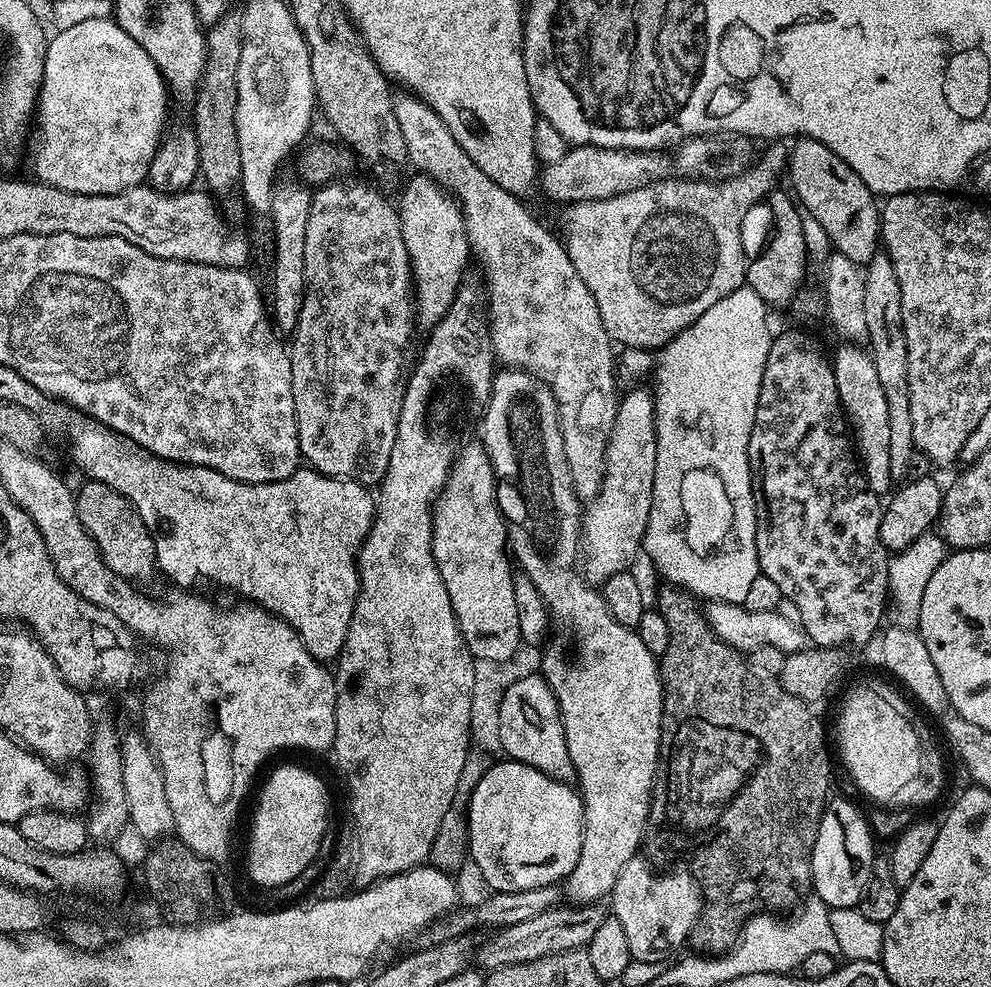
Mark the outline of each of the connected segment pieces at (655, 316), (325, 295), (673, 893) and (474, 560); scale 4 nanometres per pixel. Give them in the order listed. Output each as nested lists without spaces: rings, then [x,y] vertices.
[[[776,142],[769,143],[764,153],[759,153],[758,159],[752,167],[741,176],[734,176],[731,180],[723,182],[709,182],[699,178],[681,178],[672,174],[667,178],[652,181],[651,184],[643,184],[641,188],[630,189],[628,192],[618,193],[617,196],[602,198],[601,200],[577,200],[569,203],[564,212],[564,232],[562,231],[562,243],[568,249],[570,262],[574,262],[574,270],[578,270],[578,278],[586,282],[586,290],[594,296],[594,302],[598,304],[598,314],[602,316],[602,326],[606,326],[606,334],[617,345],[624,348],[642,348],[645,350],[659,350],[675,338],[686,326],[690,326],[714,302],[722,302],[726,294],[734,290],[745,287],[746,284],[746,255],[744,256],[744,219],[748,216],[748,211],[756,203],[763,201],[768,193],[777,187],[776,179],[781,179],[786,168],[786,156],[781,145]]]
[[[333,179],[331,182],[317,187],[312,192],[312,205],[310,206],[310,222],[306,222],[306,242],[304,243],[304,261],[306,262],[306,278],[304,279],[304,301],[302,302],[302,314],[298,314],[298,326],[290,334],[292,348],[290,344],[290,355],[292,357],[292,389],[294,390],[294,414],[296,415],[296,425],[298,426],[298,442],[300,443],[300,454],[303,463],[307,467],[313,468],[315,472],[320,472],[323,476],[332,476],[335,480],[353,480],[365,486],[379,485],[386,474],[386,466],[390,466],[390,450],[394,450],[394,434],[398,430],[398,414],[400,413],[400,403],[404,397],[404,384],[402,377],[405,375],[404,359],[408,356],[408,343],[412,340],[412,328],[416,319],[414,307],[414,289],[412,287],[412,263],[406,254],[406,242],[402,242],[402,230],[400,229],[400,214],[395,203],[392,204],[376,188],[371,188],[368,184],[359,184],[358,181]]]
[[[640,854],[632,856],[630,862],[622,866],[618,882],[612,887],[610,912],[622,922],[633,961],[663,965],[672,958],[667,956],[689,943],[692,928],[704,908],[704,893],[691,871],[655,872],[642,857]]]
[[[480,442],[468,444],[465,448],[463,445],[452,464],[444,489],[432,506],[432,553],[438,574],[442,574],[442,582],[446,582],[446,594],[450,594],[450,606],[454,606],[462,638],[472,657],[477,660],[502,663],[522,645],[518,630],[518,606],[514,606],[514,564],[509,548],[508,526],[496,501],[496,475],[488,451]]]

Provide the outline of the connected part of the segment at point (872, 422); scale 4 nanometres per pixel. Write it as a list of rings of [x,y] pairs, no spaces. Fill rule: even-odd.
[[[852,342],[839,346],[841,348],[832,360],[832,373],[836,376],[840,406],[854,437],[854,448],[862,461],[862,471],[868,479],[870,490],[884,498],[894,488],[894,477],[890,470],[890,409],[886,406],[886,394],[878,382],[878,370],[874,370],[871,355]]]

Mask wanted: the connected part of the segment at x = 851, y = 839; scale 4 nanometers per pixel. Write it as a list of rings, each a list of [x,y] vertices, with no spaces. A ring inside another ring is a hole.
[[[829,799],[818,826],[812,851],[812,886],[815,899],[834,908],[856,908],[872,879],[874,837],[865,813],[859,812],[848,800]]]

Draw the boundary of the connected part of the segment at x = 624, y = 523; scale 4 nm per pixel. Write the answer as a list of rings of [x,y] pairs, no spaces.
[[[632,388],[619,397],[612,432],[604,451],[604,481],[600,493],[587,501],[580,518],[580,550],[585,580],[593,586],[602,586],[614,574],[629,571],[642,552],[644,534],[652,509],[654,466],[656,465],[656,397],[653,389]]]

